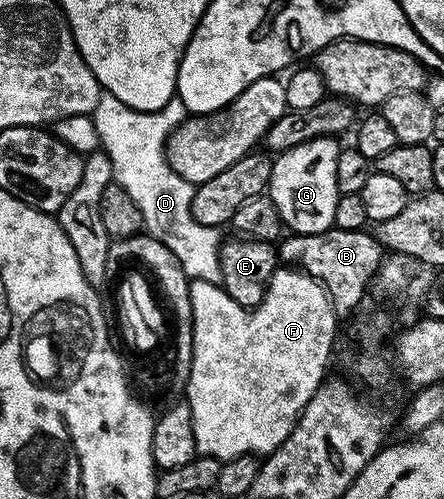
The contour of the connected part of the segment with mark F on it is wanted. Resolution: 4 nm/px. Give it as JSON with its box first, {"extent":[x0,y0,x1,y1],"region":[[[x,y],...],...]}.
{"extent":[184,265,339,459],"region":[[[289,265],[278,266],[276,273],[271,277],[267,285],[267,293],[258,307],[244,307],[239,305],[225,292],[224,287],[207,281],[192,280],[189,284],[189,296],[191,297],[191,313],[193,314],[193,360],[191,361],[191,373],[189,382],[184,384],[184,398],[187,400],[193,418],[195,429],[195,445],[198,455],[210,455],[213,459],[234,459],[240,455],[256,455],[264,457],[270,455],[276,447],[283,445],[291,433],[291,429],[301,416],[301,410],[311,401],[311,397],[321,388],[327,378],[325,370],[329,367],[329,354],[333,351],[333,338],[337,335],[337,322],[339,316],[333,310],[333,303],[329,294],[325,291],[325,284],[311,278],[300,269],[294,269]]]}

